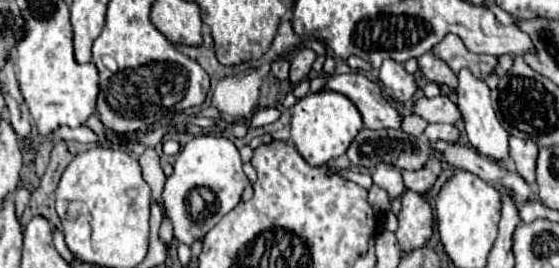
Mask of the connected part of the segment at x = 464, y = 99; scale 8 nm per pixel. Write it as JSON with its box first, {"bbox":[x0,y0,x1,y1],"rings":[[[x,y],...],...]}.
{"bbox":[455,69,509,161],"rings":[[[461,69],[459,75],[459,85],[455,89],[457,93],[457,105],[461,107],[461,113],[465,115],[465,129],[467,129],[467,137],[471,141],[471,145],[485,157],[497,159],[497,161],[505,161],[509,157],[509,145],[507,145],[507,131],[499,125],[497,115],[491,107],[491,99],[489,99],[489,87],[485,81],[477,79],[469,69]]]}

